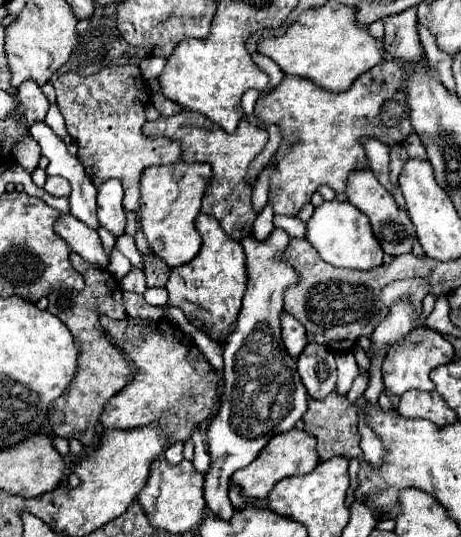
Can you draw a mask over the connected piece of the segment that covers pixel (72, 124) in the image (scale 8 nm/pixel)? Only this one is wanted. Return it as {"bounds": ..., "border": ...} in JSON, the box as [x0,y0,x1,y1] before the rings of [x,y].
{"bounds":[53,65,181,211],"border":[[[117,65],[105,67],[91,77],[77,77],[75,73],[63,73],[53,81],[57,93],[57,105],[65,117],[67,133],[77,143],[77,159],[85,167],[85,173],[93,179],[93,185],[101,185],[107,179],[119,179],[125,189],[125,211],[139,209],[139,173],[151,165],[169,165],[181,159],[181,147],[169,139],[145,137],[141,127],[145,123],[145,107],[149,103],[149,91],[139,73],[139,67]]]}

